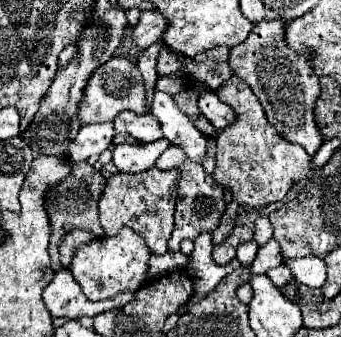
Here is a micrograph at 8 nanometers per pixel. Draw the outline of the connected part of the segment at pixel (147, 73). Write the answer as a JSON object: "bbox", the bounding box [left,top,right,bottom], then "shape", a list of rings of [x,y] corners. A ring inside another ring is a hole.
{"bbox":[139,40,163,92],"shape":[[[162,40],[151,44],[145,52],[139,54],[139,70],[141,70],[141,76],[143,76],[143,82],[145,82],[145,88],[147,92],[155,92],[155,82],[157,82],[157,70],[155,70],[155,64],[157,64],[157,56],[159,56],[159,50],[163,46]]]}

